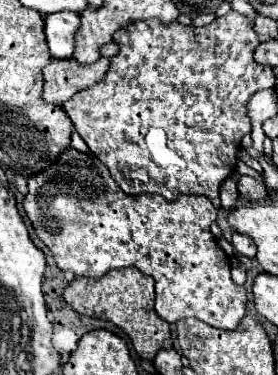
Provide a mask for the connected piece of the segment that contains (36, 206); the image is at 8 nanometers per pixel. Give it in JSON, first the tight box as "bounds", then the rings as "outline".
{"bounds":[24,147,246,329],"outline":[[[68,147],[46,171],[28,177],[24,213],[32,221],[36,235],[52,251],[56,265],[62,271],[72,271],[74,275],[84,277],[102,277],[110,269],[138,267],[142,273],[154,277],[156,313],[170,325],[178,319],[196,317],[218,329],[234,329],[244,317],[246,289],[244,285],[236,285],[230,277],[230,259],[210,233],[210,225],[216,221],[216,207],[202,195],[184,195],[176,201],[162,199],[160,195],[132,197],[114,183],[108,167],[102,165],[98,157]]]}

